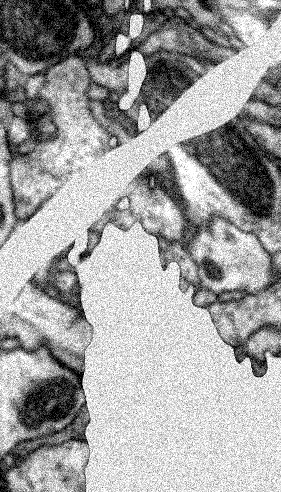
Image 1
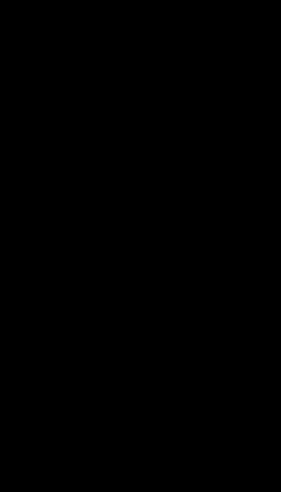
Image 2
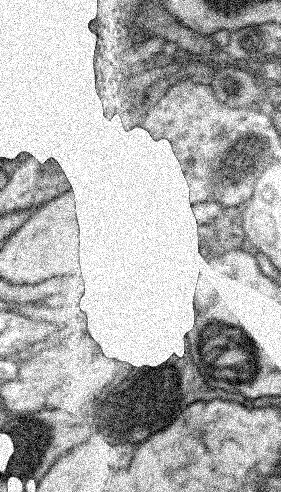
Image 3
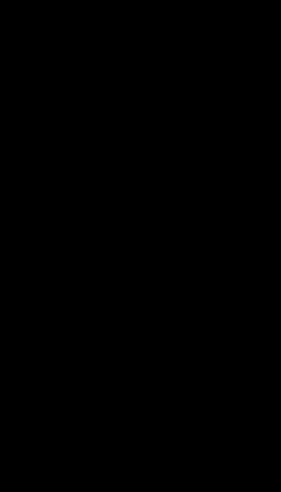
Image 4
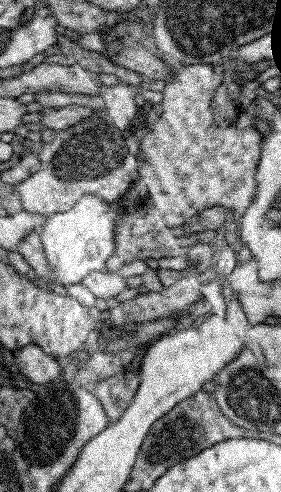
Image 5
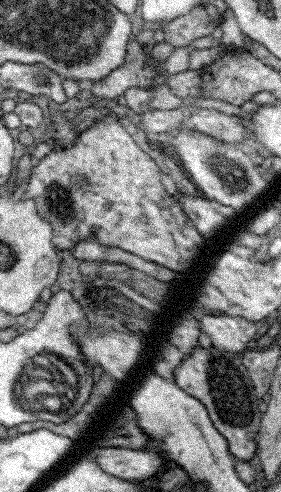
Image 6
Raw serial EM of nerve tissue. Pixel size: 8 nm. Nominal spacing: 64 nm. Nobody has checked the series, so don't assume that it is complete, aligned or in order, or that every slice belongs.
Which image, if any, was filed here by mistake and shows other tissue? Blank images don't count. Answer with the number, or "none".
none

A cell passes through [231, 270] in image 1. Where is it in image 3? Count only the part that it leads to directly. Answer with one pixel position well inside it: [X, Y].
[50, 244]

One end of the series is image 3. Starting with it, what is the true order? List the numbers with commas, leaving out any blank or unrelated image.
3, 6, 5, 1

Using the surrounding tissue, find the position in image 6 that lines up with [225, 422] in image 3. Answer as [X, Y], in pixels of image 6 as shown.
[35, 448]

